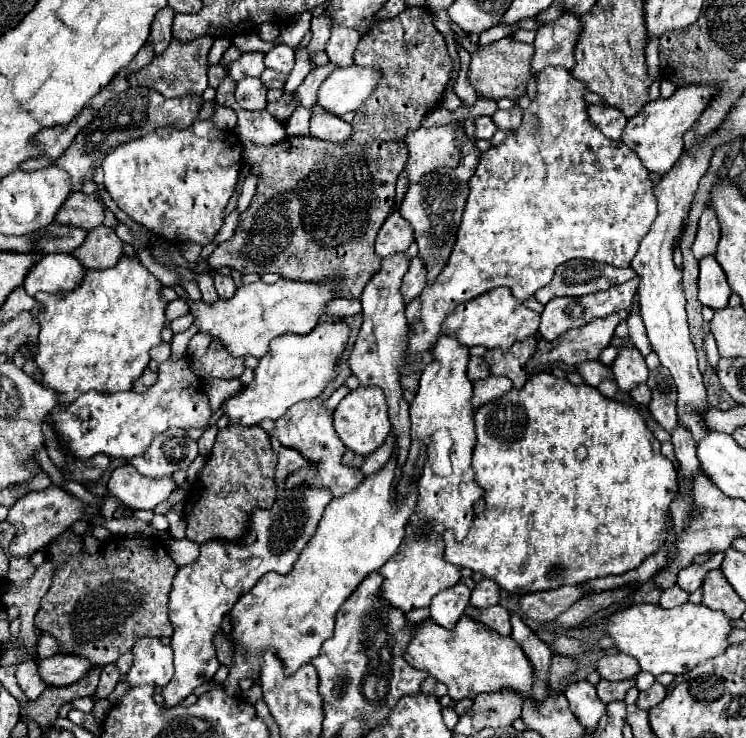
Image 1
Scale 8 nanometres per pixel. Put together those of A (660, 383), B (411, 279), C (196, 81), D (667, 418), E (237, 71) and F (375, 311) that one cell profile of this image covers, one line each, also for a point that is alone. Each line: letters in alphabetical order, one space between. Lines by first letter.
A D
B
C
E
F

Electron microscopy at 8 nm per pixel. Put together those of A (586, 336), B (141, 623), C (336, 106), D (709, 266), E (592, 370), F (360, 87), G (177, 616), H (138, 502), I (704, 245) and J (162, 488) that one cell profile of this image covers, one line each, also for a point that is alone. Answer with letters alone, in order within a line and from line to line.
A
B
C F
D
E
G
H J
I

